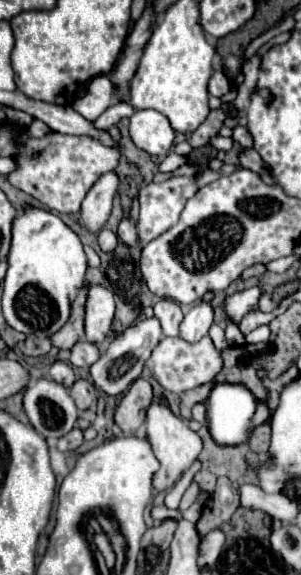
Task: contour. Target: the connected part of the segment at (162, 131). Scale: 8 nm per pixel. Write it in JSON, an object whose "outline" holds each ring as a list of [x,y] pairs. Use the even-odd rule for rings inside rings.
{"outline":[[[146,109],[134,111],[130,117],[130,137],[138,149],[164,159],[174,141],[174,131],[162,113]]]}

